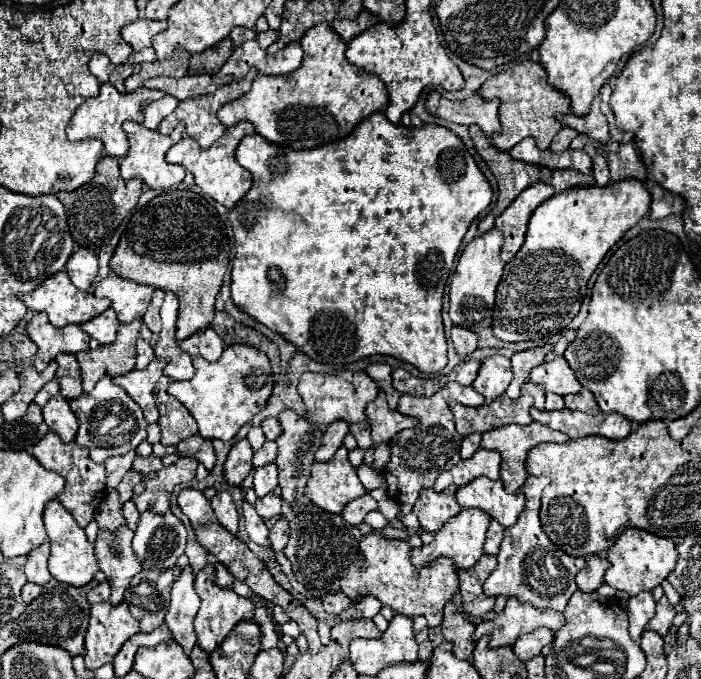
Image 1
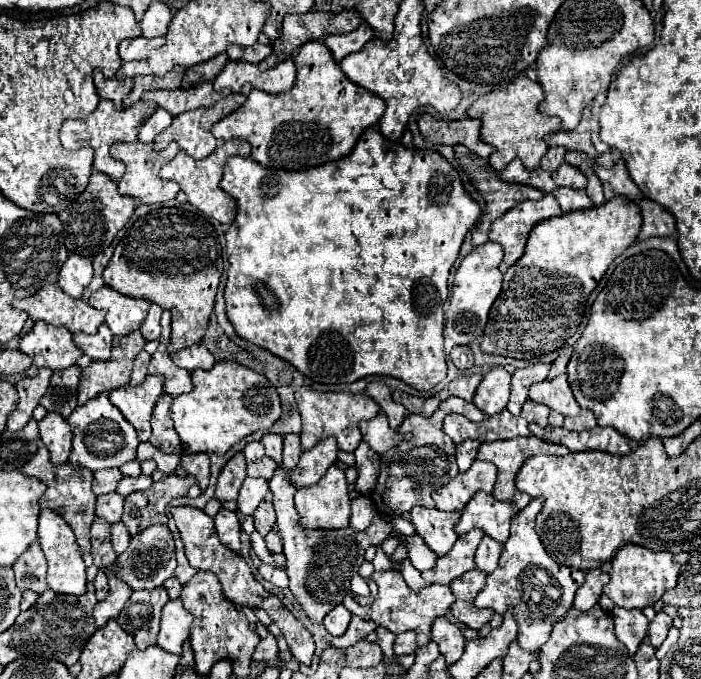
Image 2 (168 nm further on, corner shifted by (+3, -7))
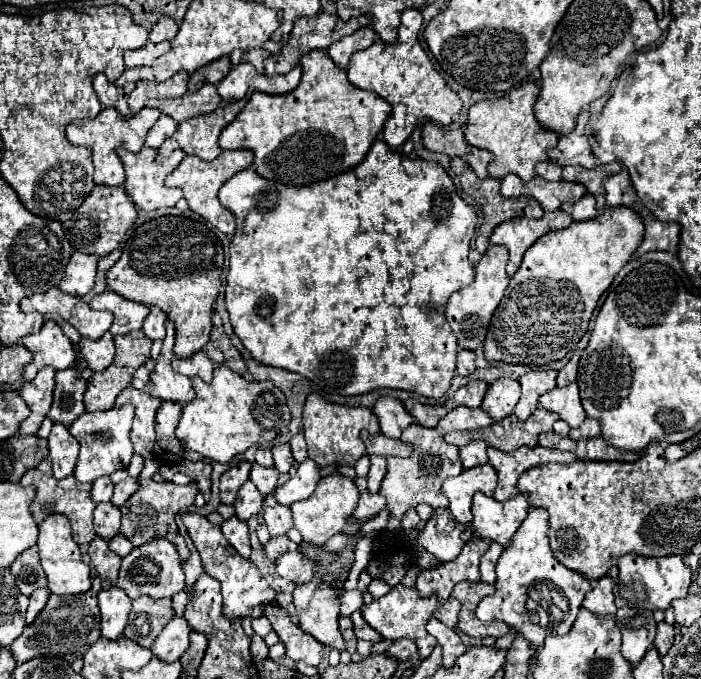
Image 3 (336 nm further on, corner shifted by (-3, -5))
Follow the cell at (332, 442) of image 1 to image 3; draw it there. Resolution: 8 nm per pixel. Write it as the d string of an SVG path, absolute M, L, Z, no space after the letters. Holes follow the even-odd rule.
M306 458L306 460L298 466L296 476L290 478L282 488L278 488L278 490L274 492L274 496L276 496L276 500L278 500L280 504L290 506L290 504L294 504L294 502L298 502L298 500L306 500L308 496L312 496L318 480L320 480L320 466L318 466L314 460Z

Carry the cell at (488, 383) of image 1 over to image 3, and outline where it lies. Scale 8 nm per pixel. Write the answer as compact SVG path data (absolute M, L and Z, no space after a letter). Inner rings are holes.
M498 378L486 390L482 400L482 410L492 416L494 422L500 422L508 414L512 414L516 402L520 398L520 384L514 378Z

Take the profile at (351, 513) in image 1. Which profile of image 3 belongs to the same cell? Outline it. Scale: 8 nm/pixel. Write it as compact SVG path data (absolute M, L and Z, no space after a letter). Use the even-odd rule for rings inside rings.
M364 492L364 494L360 494L358 506L356 506L356 510L354 510L354 518L356 518L360 524L364 524L364 522L370 520L374 514L378 514L380 510L384 510L384 506L386 506L384 496Z

